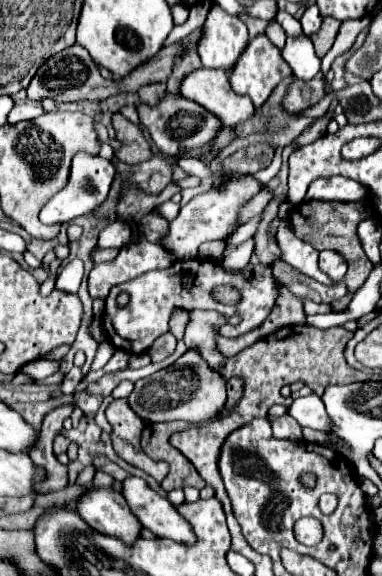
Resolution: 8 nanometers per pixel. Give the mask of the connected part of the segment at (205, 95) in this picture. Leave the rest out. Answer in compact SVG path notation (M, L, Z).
M200 67L182 79L180 93L212 111L224 127L236 127L254 113L252 101L232 91L226 71L208 71Z

